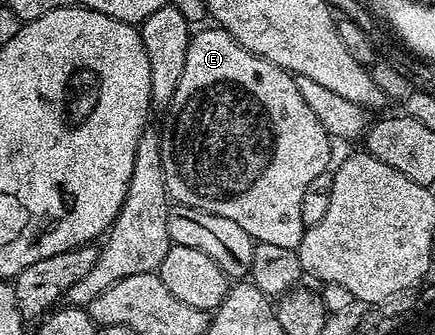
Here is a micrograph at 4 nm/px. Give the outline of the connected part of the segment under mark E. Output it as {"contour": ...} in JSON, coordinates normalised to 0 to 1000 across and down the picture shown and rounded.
{"contour":[[[485,75],[478,93],[451,90],[439,110],[434,158],[425,170],[425,206],[416,215],[416,242],[407,242],[407,278],[398,278],[398,301],[389,322],[393,370],[372,382],[366,442],[370,481],[379,493],[379,552],[384,579],[405,609],[425,618],[451,618],[508,648],[526,648],[526,660],[545,660],[563,696],[572,696],[589,725],[618,722],[621,731],[646,731],[653,743],[680,746],[697,713],[701,687],[692,660],[692,597],[710,540],[729,528],[729,516],[754,507],[761,487],[761,436],[766,418],[752,388],[729,361],[720,325],[701,313],[701,290],[692,290],[692,266],[678,251],[680,227],[667,212],[646,206],[600,170],[591,170],[572,146],[563,146],[526,96],[501,75]]]}

